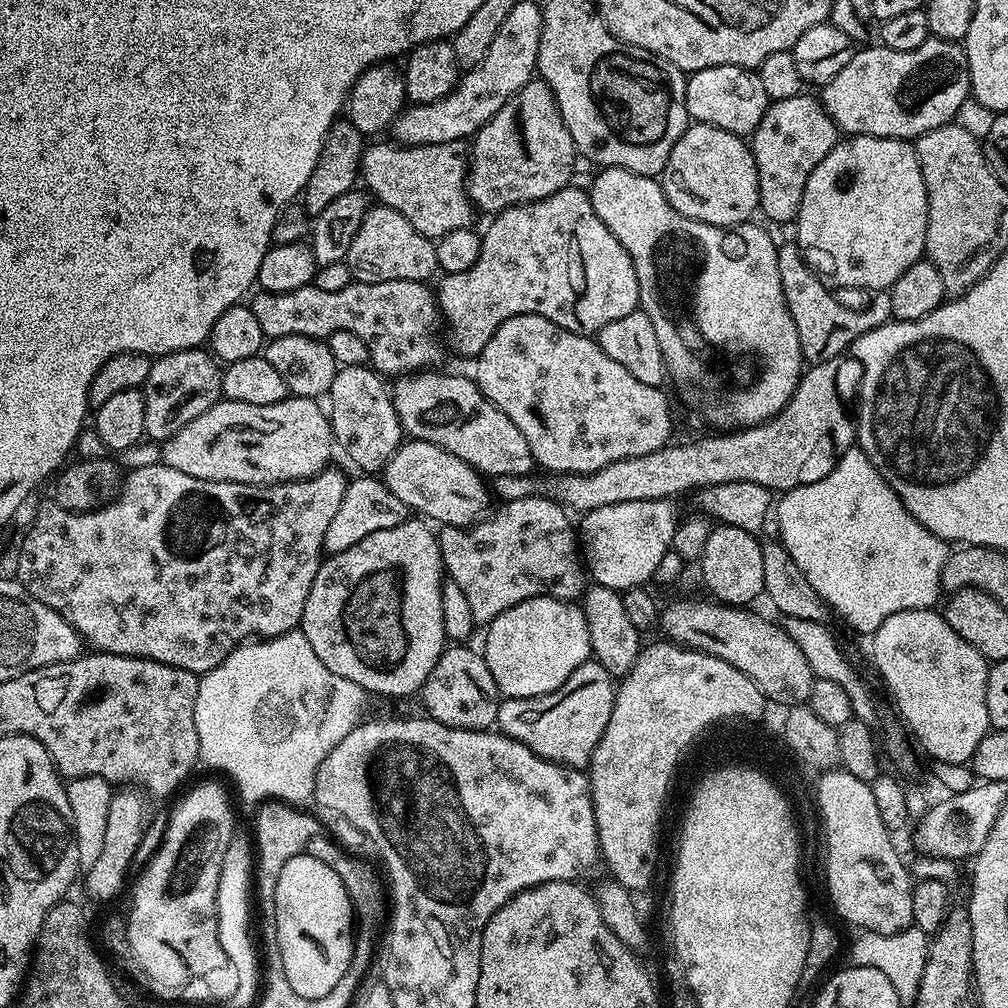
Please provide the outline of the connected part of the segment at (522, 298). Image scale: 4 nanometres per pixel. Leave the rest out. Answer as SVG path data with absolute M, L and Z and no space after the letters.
M569 186L541 200L535 200L529 204L519 204L504 212L495 213L491 220L492 225L486 230L483 229L482 232L478 262L474 262L474 266L470 266L470 270L447 273L443 277L444 281L440 284L440 292L438 288L440 314L443 323L445 325L448 323L452 327L452 348L458 355L469 356L469 358L479 356L480 351L486 346L486 342L490 342L490 338L494 338L494 330L498 330L498 326L502 326L502 322L506 322L506 318L514 318L518 314L538 314L542 318L554 322L560 328L566 329L567 332L599 334L602 326L606 326L618 318L626 318L626 314L637 311L640 303L640 287L638 286L638 274L634 274L634 262L630 258L630 254L626 254L622 242L618 242L618 238L614 238L614 234L610 234L606 222L602 222L602 218L598 218L598 214L594 214L591 195L585 189Z

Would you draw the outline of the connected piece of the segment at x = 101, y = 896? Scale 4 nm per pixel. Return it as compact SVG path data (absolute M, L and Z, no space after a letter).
M113 791L110 802L110 815L106 818L106 838L102 842L100 857L94 866L88 868L82 876L84 888L96 900L112 900L124 888L124 879L128 876L128 867L144 840L144 827L148 824L148 804L139 791Z

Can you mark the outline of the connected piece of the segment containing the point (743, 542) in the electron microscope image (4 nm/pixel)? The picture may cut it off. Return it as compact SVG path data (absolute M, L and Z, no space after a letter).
M720 524L709 531L698 567L704 575L704 584L715 599L729 606L748 606L751 600L761 599L764 591L761 541L746 530L734 525Z

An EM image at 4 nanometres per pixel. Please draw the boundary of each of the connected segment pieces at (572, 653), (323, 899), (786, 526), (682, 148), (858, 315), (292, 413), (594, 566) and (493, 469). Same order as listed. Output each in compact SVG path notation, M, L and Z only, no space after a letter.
M535 596L526 602L518 602L518 606L498 614L485 632L488 633L482 647L484 661L486 666L490 666L490 674L494 674L494 682L501 693L508 698L530 698L558 690L558 686L562 686L562 682L566 682L566 678L570 678L570 674L592 656L590 630L586 626L583 607L553 596Z
M301 854L282 866L282 874L278 874L278 886L274 890L274 906L278 946L282 950L282 966L286 970L286 982L290 982L290 990L302 998L322 998L330 994L352 961L354 913L349 885L344 884L342 878L326 866L326 862Z
M853 446L842 452L836 460L834 470L830 470L830 474L826 474L826 478L822 478L818 482L800 484L797 488L791 488L790 491L783 493L775 501L774 518L775 514L776 524L780 527L778 540L789 552L790 557L794 558L799 570L802 570L802 574L806 576L807 581L831 608L831 611L837 617L840 615L854 631L865 632L865 634L874 633L878 630L878 626L882 626L882 622L886 622L886 618L890 618L890 614L898 614L898 610L922 610L937 607L936 599L942 596L940 575L948 561L949 541L938 538L933 532L926 530L926 526L922 526L912 517L910 510L906 510L906 506L901 502L900 495L886 483L883 474L873 466L870 458L866 458L866 454L859 446Z
M689 123L682 138L674 142L662 173L662 187L678 214L719 228L751 221L760 207L758 166L749 141L709 124Z
M789 242L781 243L778 247L778 275L782 277L782 294L786 298L786 306L790 310L790 318L794 318L794 330L798 330L798 342L800 343L800 355L809 365L821 364L830 358L847 353L851 349L852 343L862 334L874 330L878 326L888 323L893 319L892 307L890 306L890 294L887 290L880 290L865 308L851 308L848 304L843 304L837 293L813 269L804 254L800 250L799 244Z
M292 396L282 402L274 402L270 406L250 406L250 402L234 402L223 398L217 400L210 410L198 414L194 422L186 422L178 434L174 434L170 439L163 441L163 464L170 466L174 470L182 470L182 474L190 474L190 478L206 478L214 482L242 482L243 484L281 484L291 480L308 480L311 476L316 476L319 472L329 467L328 460L334 453L334 441L332 439L332 422L328 419L327 411L323 407L319 408L316 400L307 400L304 396Z
M642 499L596 507L583 515L580 525L580 550L593 583L627 592L655 577L657 566L671 551L673 536L680 521L671 499Z
M440 370L405 374L391 385L394 410L405 433L413 440L425 440L446 449L485 477L529 475L534 461L522 430L482 394L475 379L436 371Z

